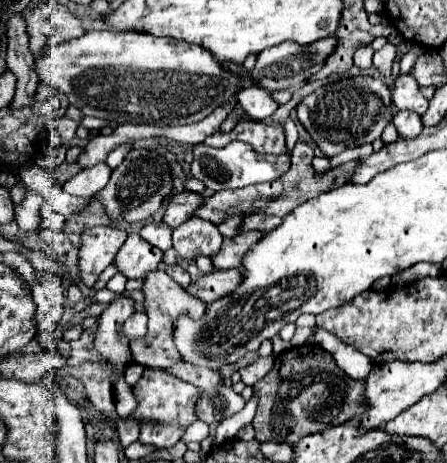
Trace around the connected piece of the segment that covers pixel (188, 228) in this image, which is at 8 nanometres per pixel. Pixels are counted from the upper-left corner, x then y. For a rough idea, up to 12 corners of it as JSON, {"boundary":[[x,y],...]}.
{"boundary":[[187,219],[173,229],[173,248],[185,257],[221,247],[217,225]]}

